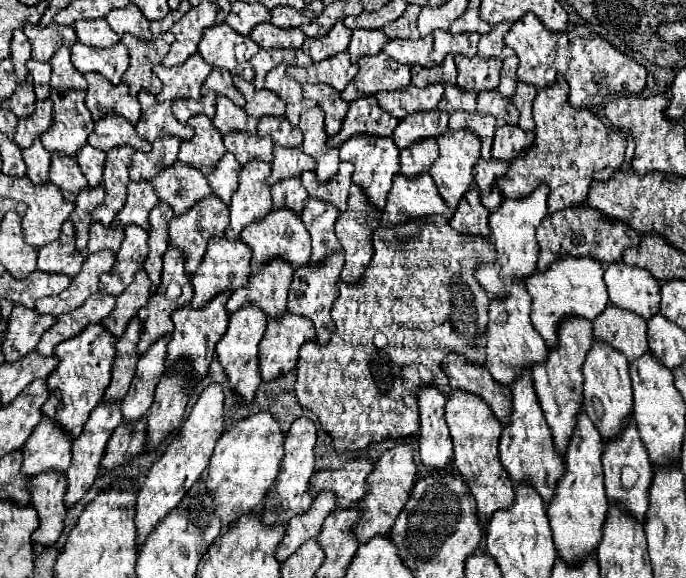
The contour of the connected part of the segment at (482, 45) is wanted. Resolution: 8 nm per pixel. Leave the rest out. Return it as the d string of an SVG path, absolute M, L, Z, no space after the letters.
M504 21L504 25L494 25L490 33L482 35L480 37L480 43L478 43L478 55L482 59L490 59L490 57L506 59L506 57L514 55L512 49L508 49L504 45L504 35L510 31L510 27L512 27L512 23L506 23Z

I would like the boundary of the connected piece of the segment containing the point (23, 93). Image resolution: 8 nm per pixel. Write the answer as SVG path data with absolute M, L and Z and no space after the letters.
M22 81L16 87L16 93L4 101L4 109L10 109L18 119L22 117L30 117L34 113L34 103L36 103L36 95L34 95L34 85L32 81Z

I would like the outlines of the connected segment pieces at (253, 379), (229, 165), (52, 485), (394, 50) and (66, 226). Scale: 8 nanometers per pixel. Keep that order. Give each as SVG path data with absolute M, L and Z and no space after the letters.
M248 305L248 309L242 309L240 313L234 313L230 317L226 337L222 337L220 343L216 345L216 355L228 377L230 389L236 395L240 395L246 403L252 403L256 389L262 383L260 373L258 373L258 343L260 343L264 331L266 331L264 313L260 313L260 309L252 309L252 305Z
M226 153L220 165L216 165L216 169L208 175L212 193L226 205L230 205L230 197L238 189L238 173L240 173L238 161L232 157L232 153Z
M42 473L28 481L30 505L38 511L38 529L32 533L32 543L50 547L62 533L66 507L64 507L64 489L66 477L62 473Z
M432 37L418 39L418 41L388 41L382 49L390 59L402 63L402 65L422 65L422 67L434 67L434 61L430 57L432 53Z
M70 221L62 223L62 233L56 241L38 249L38 271L44 273L62 273L74 277L84 263L84 255L74 249L74 229Z

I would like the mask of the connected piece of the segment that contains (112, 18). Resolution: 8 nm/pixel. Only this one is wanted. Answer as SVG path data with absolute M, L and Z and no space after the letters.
M132 3L124 9L112 9L106 17L108 25L118 33L118 35L124 35L124 33L130 33L134 35L136 39L142 39L142 41L150 41L152 39L152 33L148 29L148 21L146 17L140 13L140 9L136 9Z

